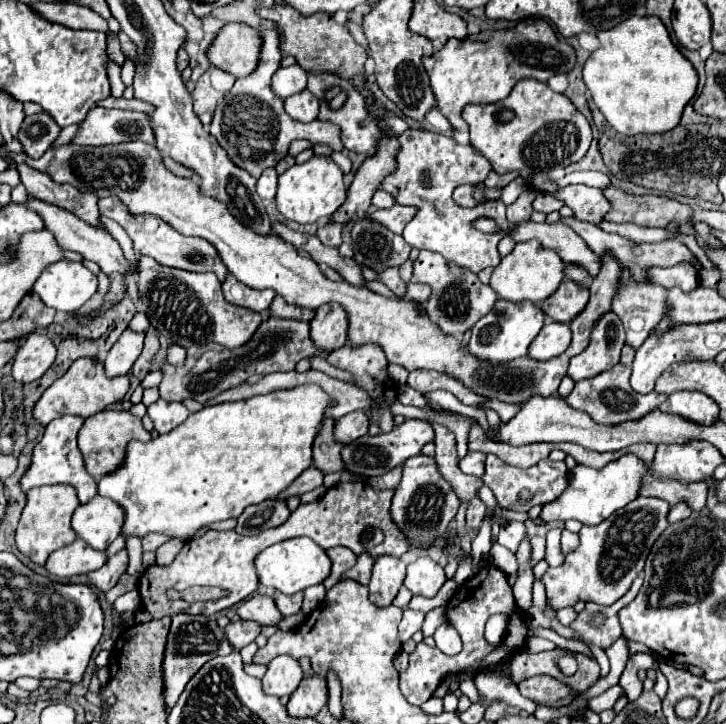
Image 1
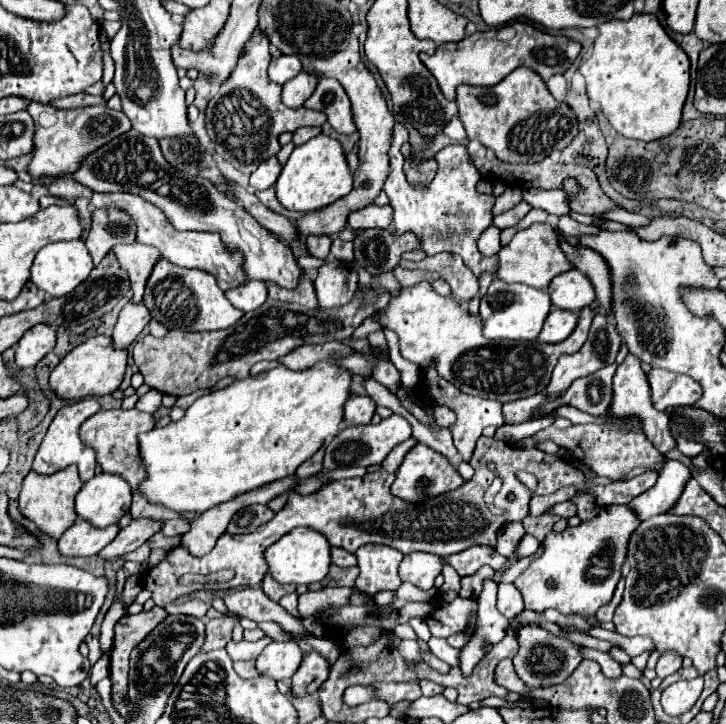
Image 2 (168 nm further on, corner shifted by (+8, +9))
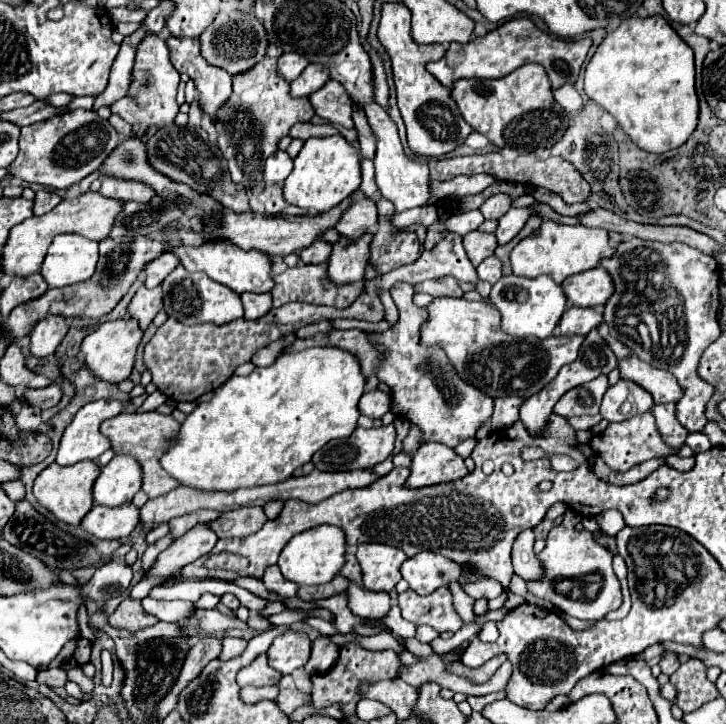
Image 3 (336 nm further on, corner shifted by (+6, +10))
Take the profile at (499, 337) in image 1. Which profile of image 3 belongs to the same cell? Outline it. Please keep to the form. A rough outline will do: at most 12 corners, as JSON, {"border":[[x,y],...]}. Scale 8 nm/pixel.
{"border":[[502,276],[490,292],[510,336],[548,338],[564,308],[548,276]]}

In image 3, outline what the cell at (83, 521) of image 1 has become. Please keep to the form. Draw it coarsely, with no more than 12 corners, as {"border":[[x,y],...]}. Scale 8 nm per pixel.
{"border":[[114,456],[100,470],[92,498],[118,508],[140,490],[138,462]]}

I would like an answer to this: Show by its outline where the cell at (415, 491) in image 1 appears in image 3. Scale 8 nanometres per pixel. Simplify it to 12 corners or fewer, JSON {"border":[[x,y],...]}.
{"border":[[426,442],[412,456],[406,488],[460,480],[464,460]]}

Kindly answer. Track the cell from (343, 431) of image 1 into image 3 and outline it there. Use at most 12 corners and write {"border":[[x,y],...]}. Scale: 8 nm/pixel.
{"border":[[380,390],[364,392],[360,414],[372,420],[388,412],[390,398]]}

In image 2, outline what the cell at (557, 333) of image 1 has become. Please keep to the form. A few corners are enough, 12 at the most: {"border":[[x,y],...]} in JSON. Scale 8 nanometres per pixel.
{"border":[[552,309],[538,335],[542,343],[564,341],[578,313]]}

